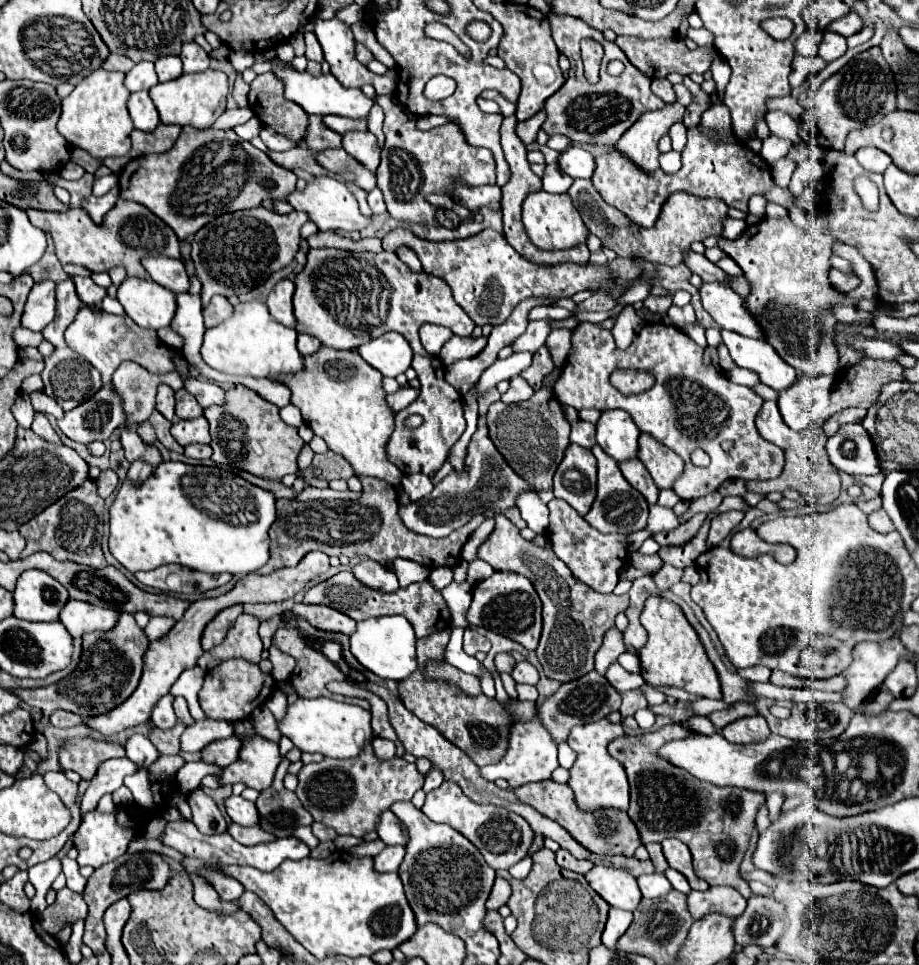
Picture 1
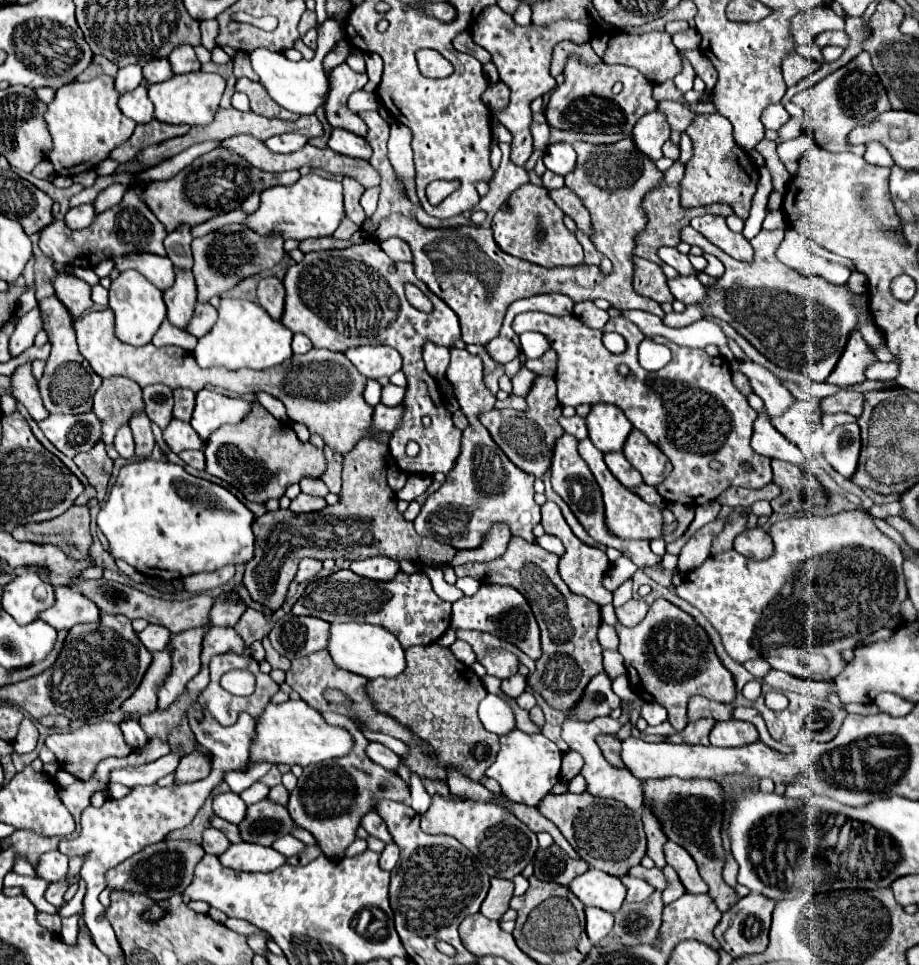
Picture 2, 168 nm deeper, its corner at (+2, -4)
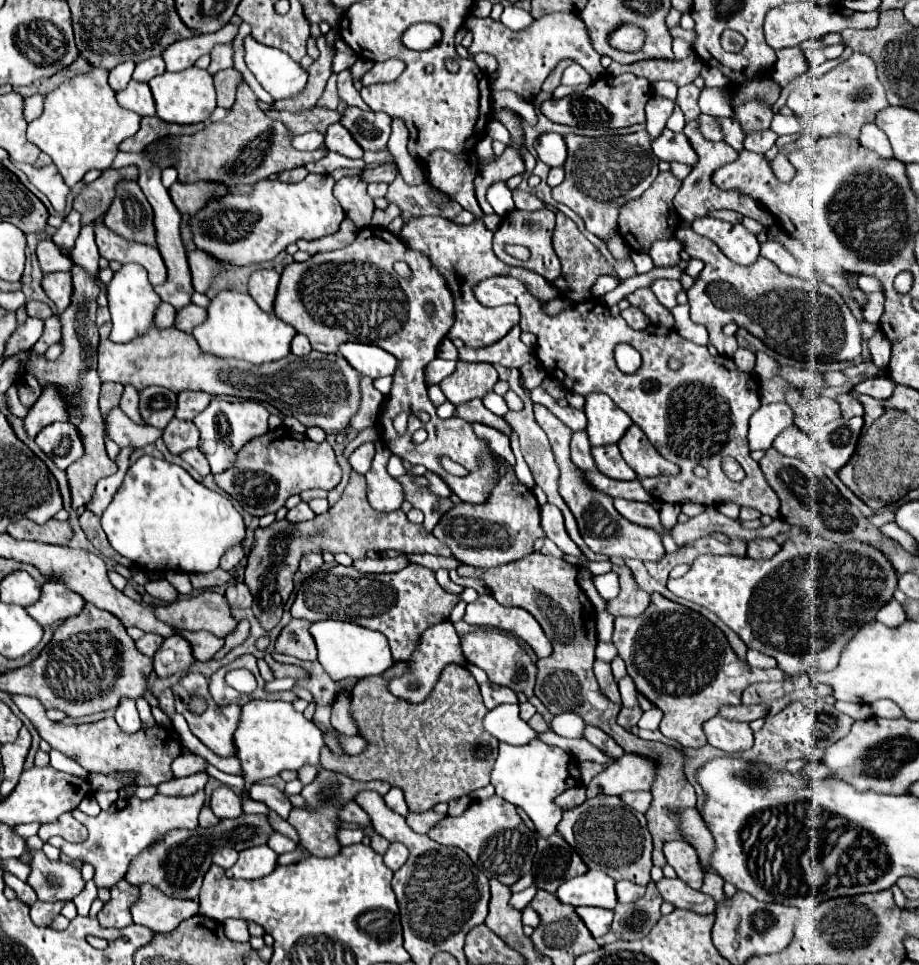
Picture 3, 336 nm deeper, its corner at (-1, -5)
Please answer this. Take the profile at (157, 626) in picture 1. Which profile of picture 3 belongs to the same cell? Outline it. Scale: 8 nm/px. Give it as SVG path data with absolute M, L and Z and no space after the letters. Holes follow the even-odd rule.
M145 633L139 641L137 641L137 649L147 655L147 657L153 657L153 653L161 647L163 643L163 637L161 635L155 635L155 633Z

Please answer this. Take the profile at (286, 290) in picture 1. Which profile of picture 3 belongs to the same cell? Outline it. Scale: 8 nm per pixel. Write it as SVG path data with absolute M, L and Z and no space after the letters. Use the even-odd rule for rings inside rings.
M259 269L249 279L249 295L261 309L265 309L265 313L273 313L277 287L279 287L279 273L275 269Z

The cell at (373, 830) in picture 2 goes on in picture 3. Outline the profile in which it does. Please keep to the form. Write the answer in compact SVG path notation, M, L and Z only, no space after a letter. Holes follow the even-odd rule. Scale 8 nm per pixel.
M355 801L347 803L347 807L343 807L339 815L347 823L355 823L355 825L361 825L361 827L371 827L371 817L367 813L363 813L363 809Z

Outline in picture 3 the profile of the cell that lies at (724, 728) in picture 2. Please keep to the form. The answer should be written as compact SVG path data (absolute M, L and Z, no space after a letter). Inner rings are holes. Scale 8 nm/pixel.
M713 717L705 723L705 735L709 745L727 753L745 751L753 747L753 731L749 723L735 723L723 717Z

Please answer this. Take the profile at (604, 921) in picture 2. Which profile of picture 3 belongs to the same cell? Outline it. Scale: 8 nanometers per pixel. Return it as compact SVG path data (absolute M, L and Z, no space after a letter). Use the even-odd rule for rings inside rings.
M577 907L575 911L579 913L579 917L583 919L583 923L587 925L587 929L595 939L603 937L609 931L613 921L613 911L599 909L599 907Z

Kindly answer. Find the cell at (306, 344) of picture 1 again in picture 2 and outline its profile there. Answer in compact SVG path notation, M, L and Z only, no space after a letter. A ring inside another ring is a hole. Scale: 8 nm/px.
M294 334L294 340L292 340L292 352L294 354L306 354L312 350L312 342L304 336L304 334Z

